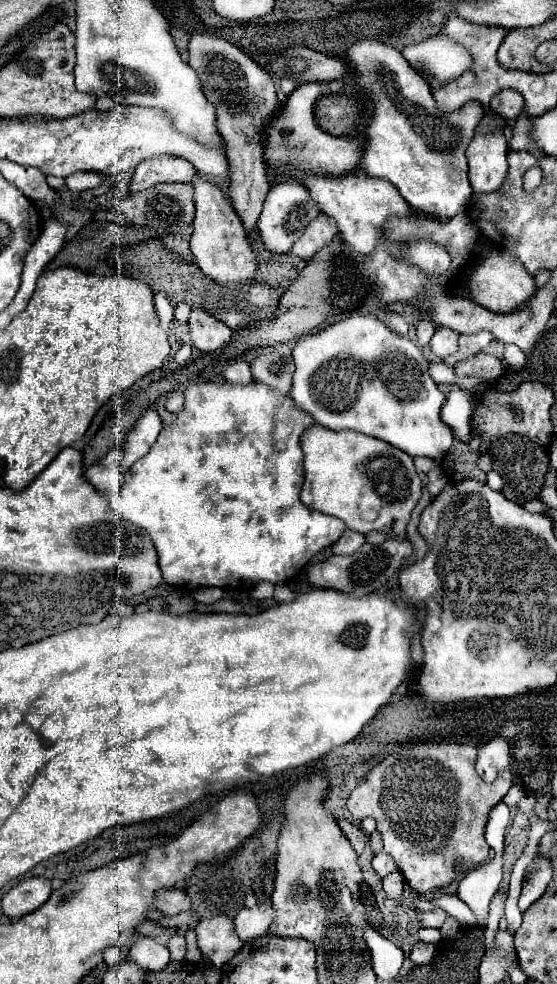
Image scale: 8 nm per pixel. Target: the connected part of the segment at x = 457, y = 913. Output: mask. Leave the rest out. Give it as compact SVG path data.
M442 895L442 897L434 899L434 901L426 901L420 896L420 898L416 899L416 907L421 912L442 907L448 915L456 917L460 925L466 925L466 927L484 927L484 923L480 923L476 919L476 915L472 913L472 909L464 901L460 901L456 895Z

